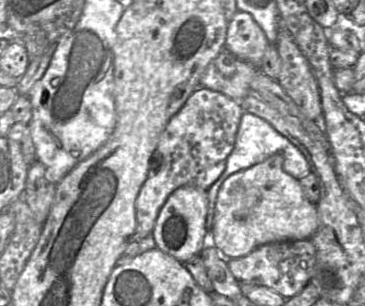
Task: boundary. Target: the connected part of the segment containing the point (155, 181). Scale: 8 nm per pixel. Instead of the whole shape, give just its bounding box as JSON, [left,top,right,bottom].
[135,87,243,241]

